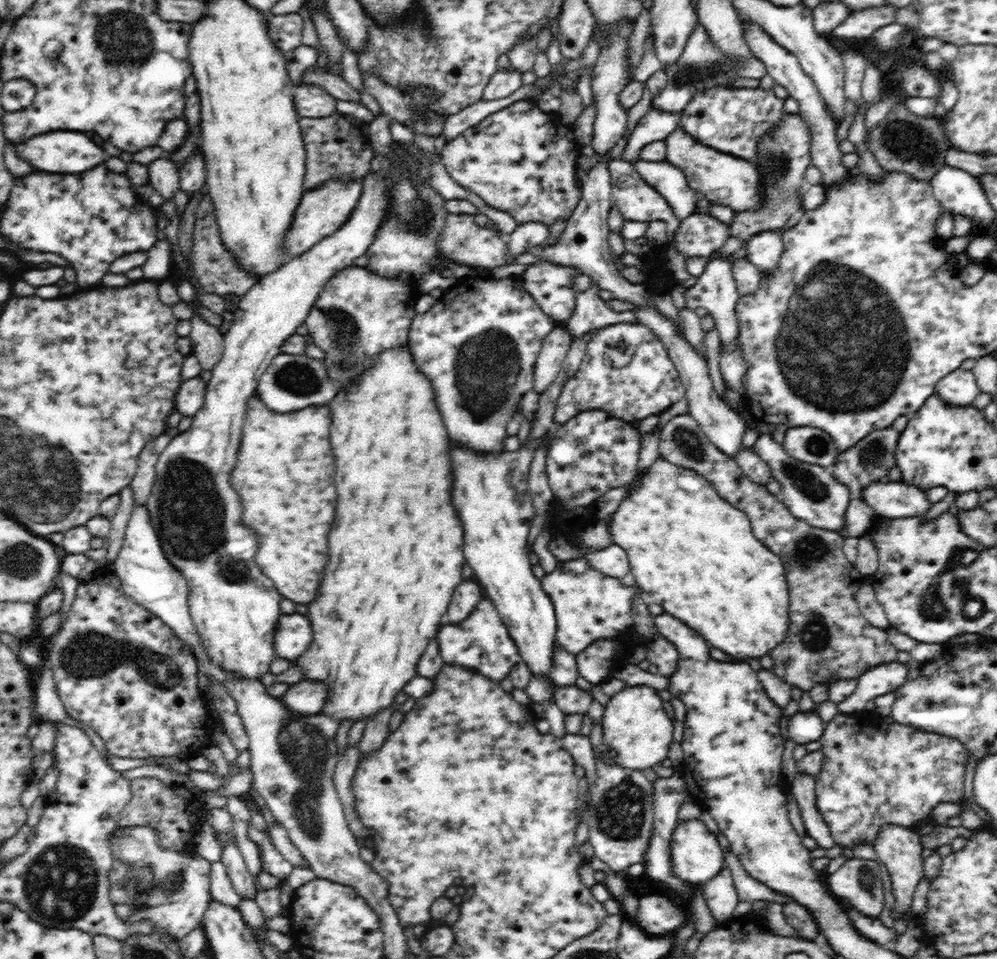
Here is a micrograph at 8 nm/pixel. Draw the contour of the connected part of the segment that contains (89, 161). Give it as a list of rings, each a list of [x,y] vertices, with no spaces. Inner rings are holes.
[[[52,132],[35,136],[21,143],[14,143],[13,150],[36,171],[78,174],[105,163],[106,154],[100,150],[100,142],[92,142],[86,134],[80,132]]]

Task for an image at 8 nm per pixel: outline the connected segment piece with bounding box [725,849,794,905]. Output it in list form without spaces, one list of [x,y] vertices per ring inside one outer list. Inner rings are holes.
[[[731,849],[730,853],[725,854],[725,860],[726,866],[732,873],[739,901],[753,902],[762,900],[781,905],[794,902],[794,898],[777,894],[770,887],[766,887],[764,883],[750,876],[748,871],[744,869],[744,865],[742,865],[740,859],[734,852],[731,852]]]

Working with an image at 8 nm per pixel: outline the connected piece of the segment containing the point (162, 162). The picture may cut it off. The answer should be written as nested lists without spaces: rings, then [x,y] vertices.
[[[166,156],[159,157],[148,166],[149,184],[162,196],[163,200],[172,200],[180,189],[179,169]]]

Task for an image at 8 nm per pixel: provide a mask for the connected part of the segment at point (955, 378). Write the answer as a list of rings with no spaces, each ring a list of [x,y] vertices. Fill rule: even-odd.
[[[957,368],[938,381],[935,390],[942,395],[944,401],[954,405],[968,405],[980,394],[974,373]]]

